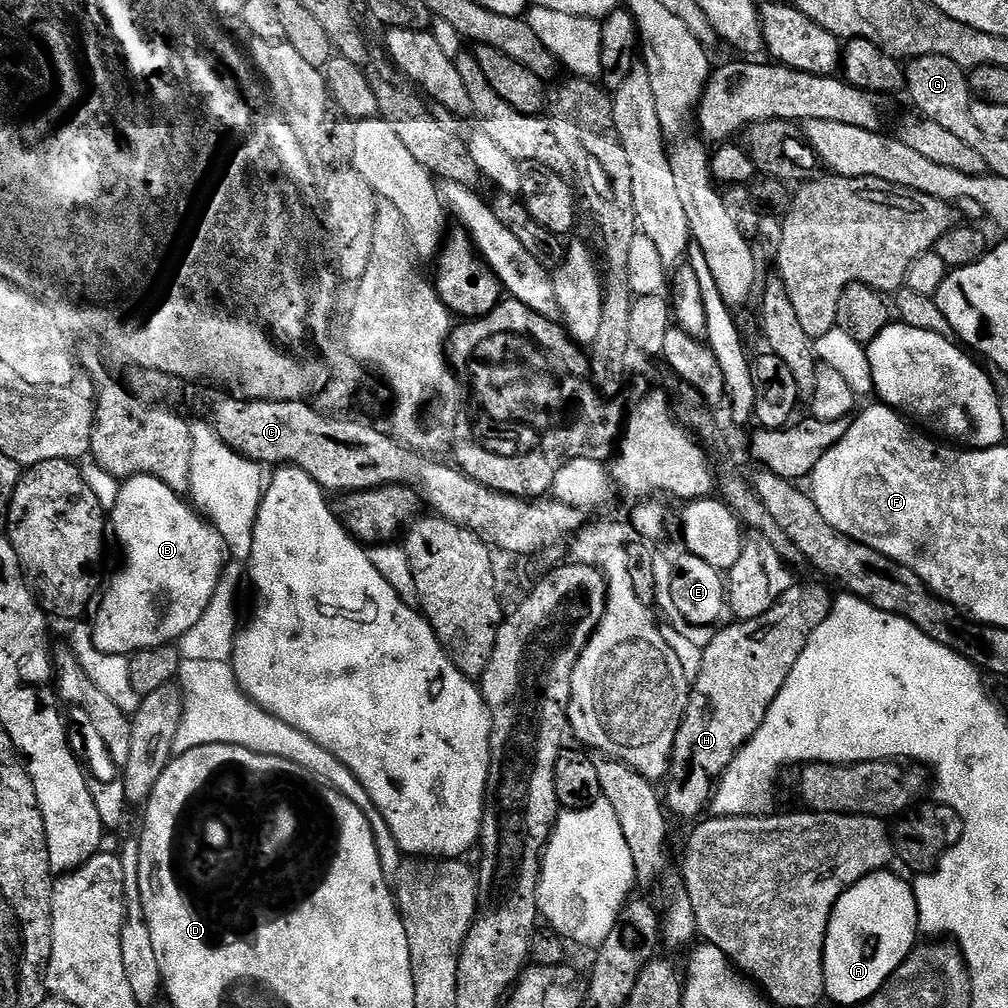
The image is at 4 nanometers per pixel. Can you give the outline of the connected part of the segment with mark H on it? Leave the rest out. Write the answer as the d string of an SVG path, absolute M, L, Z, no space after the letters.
M793 583L782 598L766 614L757 620L742 620L732 622L729 628L724 628L715 633L713 640L703 648L701 670L691 681L688 694L688 705L684 711L682 722L678 726L678 734L674 738L674 746L666 777L662 780L662 800L667 811L676 816L685 816L686 819L695 821L700 811L709 807L712 793L724 772L734 762L734 758L742 750L742 746L756 733L758 726L766 718L778 690L790 678L790 670L794 670L794 662L806 650L806 642L832 609L833 593L828 593L829 585Z

